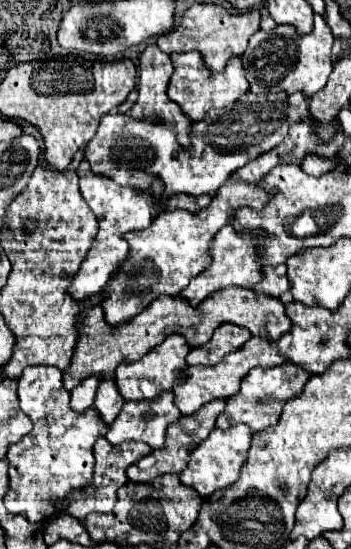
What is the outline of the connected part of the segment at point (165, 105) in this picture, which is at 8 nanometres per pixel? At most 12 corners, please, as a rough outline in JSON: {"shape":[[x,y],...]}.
{"shape":[[168,53],[140,55],[138,101],[130,115],[152,117],[190,145],[192,121],[168,99]]}

